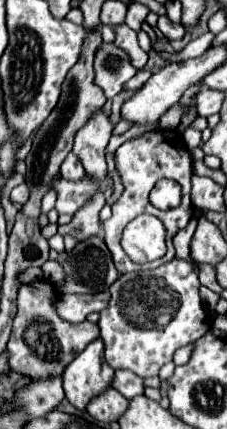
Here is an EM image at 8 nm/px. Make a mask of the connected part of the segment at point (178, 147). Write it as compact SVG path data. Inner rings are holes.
M153 130L153 132L147 132L139 138L131 138L127 142L123 142L117 152L115 152L115 162L117 162L117 170L121 174L121 180L123 180L123 194L121 198L111 206L113 208L113 216L109 220L103 222L103 228L105 228L105 244L107 248L111 250L113 254L113 262L117 266L117 270L121 274L125 272L135 272L135 270L147 270L147 268L157 268L161 262L169 262L173 256L175 256L175 248L173 248L173 242L167 242L167 254L161 258L161 260L153 260L153 262L147 262L147 264L135 264L131 262L131 258L123 252L121 248L121 234L125 230L125 226L137 218L139 214L153 214L153 216L159 216L163 220L163 224L167 224L167 238L171 240L173 234L177 230L181 230L189 220L191 220L191 214L193 214L193 204L191 204L191 176L193 176L193 158L189 154L189 150L185 148L185 140L181 136L179 130ZM161 178L171 178L171 180L177 180L183 188L183 202L179 208L173 208L173 210L167 210L167 212L161 212L157 208L151 206L149 202L149 192L151 188L155 186L157 180Z

